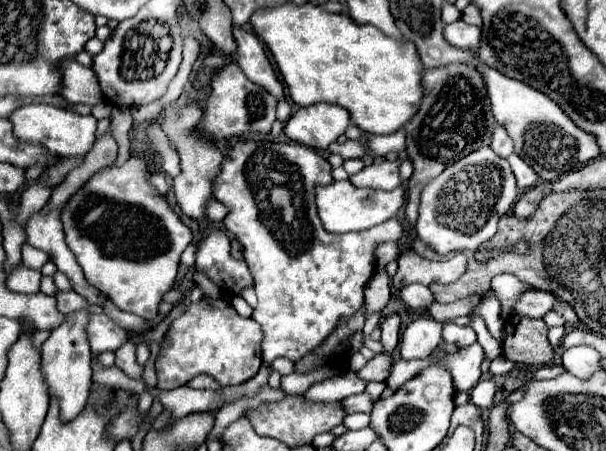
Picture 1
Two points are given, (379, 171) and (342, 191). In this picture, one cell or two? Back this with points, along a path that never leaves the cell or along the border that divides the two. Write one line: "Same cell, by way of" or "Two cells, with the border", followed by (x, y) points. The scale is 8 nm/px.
Two cells, with the border (349, 179), (358, 188), (373, 188), (374, 190), (390, 191), (404, 185)

